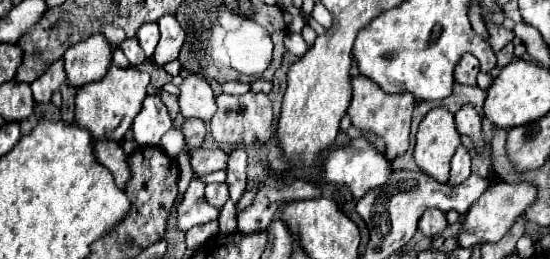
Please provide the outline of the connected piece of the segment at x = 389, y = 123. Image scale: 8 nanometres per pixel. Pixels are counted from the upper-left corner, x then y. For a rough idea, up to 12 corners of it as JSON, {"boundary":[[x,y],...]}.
{"boundary":[[352,78],[352,126],[384,142],[388,160],[410,146],[416,98]]}

